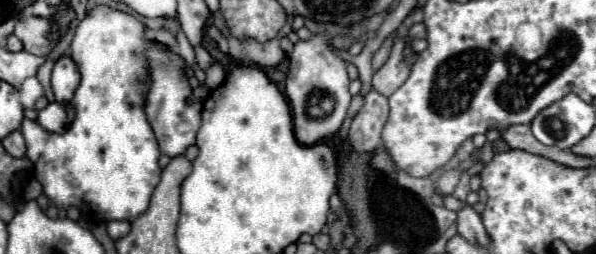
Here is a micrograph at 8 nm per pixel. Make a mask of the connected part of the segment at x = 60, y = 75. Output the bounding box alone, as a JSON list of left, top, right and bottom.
[51,55,79,101]

